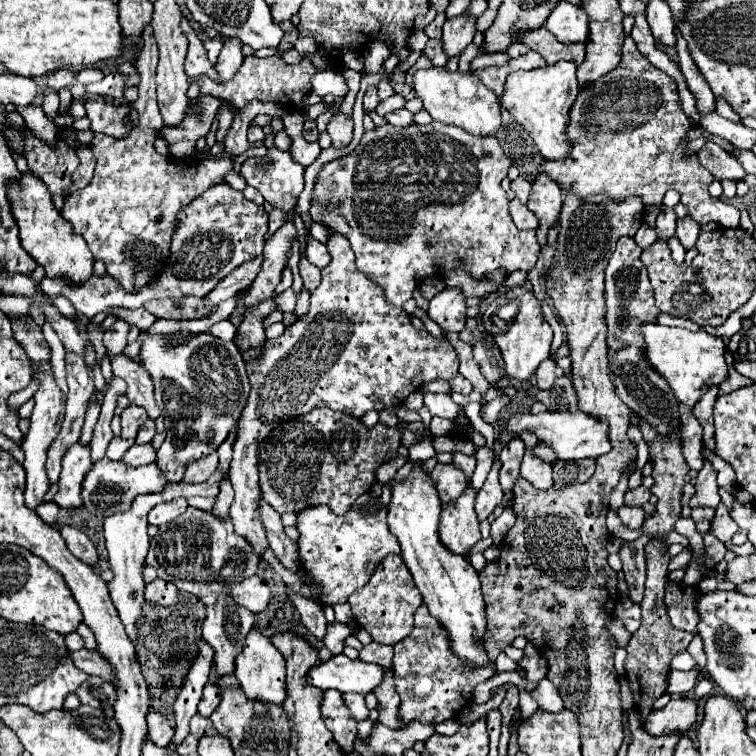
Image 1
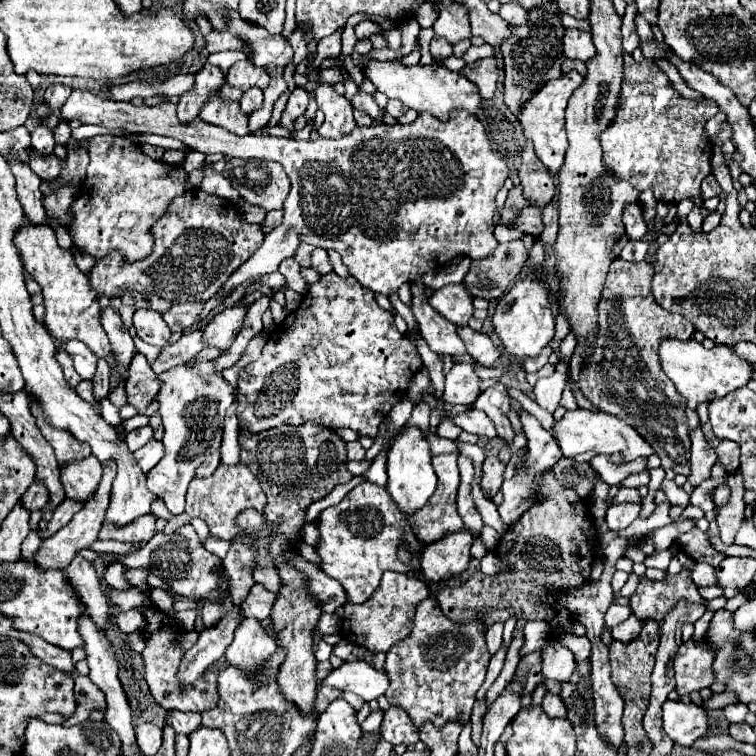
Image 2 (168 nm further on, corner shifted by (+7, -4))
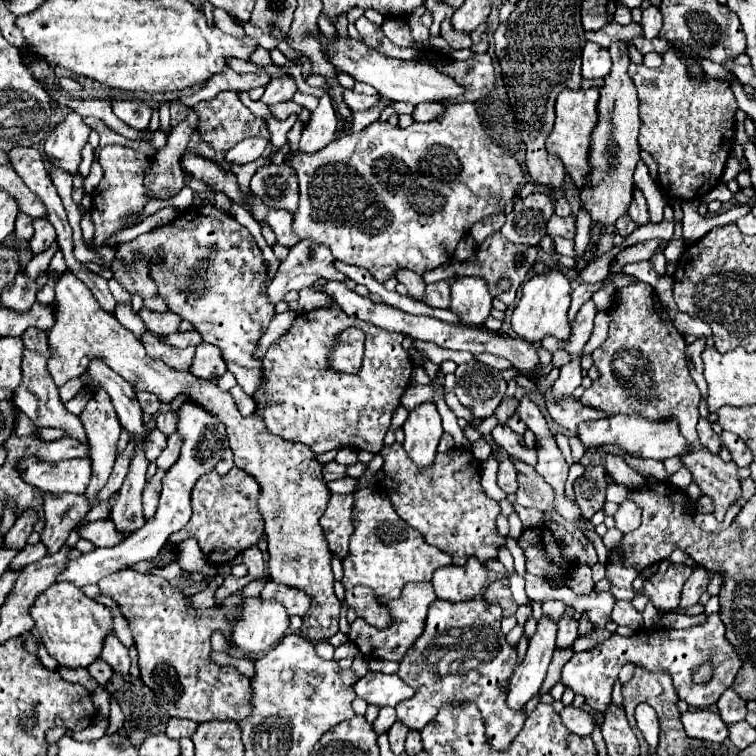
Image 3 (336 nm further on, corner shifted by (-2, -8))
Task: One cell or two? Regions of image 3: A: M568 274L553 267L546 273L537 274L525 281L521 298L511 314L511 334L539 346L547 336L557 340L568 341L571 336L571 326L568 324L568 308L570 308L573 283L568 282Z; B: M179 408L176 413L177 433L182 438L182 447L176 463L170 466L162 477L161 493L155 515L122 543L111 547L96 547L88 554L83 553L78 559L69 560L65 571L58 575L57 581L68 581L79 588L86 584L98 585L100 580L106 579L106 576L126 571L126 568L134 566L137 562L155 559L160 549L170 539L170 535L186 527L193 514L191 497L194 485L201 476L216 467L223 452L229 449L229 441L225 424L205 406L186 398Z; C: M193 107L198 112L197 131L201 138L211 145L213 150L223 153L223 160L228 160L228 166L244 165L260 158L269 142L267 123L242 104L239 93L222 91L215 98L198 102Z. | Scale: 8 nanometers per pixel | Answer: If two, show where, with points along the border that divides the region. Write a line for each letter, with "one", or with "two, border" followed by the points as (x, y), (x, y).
A: one
B: one
C: two, border (267, 136), (258, 134), (245, 137), (222, 152)

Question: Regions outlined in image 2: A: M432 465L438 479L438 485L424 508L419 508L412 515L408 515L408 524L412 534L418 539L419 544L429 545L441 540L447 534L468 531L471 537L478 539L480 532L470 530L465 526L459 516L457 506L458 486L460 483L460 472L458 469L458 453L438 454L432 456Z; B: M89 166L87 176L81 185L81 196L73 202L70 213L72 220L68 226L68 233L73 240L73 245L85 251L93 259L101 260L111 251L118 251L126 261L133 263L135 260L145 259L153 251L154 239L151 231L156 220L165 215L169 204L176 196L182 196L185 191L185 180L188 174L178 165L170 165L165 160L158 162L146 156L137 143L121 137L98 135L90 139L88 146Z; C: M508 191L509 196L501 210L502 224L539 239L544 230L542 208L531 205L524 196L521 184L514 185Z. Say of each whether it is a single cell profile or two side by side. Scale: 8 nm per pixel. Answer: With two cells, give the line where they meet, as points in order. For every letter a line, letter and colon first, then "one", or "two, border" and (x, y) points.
A: one
B: one
C: two, border (531, 205), (525, 207), (511, 225)

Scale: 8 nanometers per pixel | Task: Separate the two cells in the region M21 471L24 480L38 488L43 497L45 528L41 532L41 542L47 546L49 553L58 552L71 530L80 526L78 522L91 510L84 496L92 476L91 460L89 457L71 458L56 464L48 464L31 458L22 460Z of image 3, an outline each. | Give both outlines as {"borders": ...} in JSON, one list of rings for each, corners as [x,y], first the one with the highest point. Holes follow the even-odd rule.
{"borders":[[[[89,457],[71,458],[56,464],[42,463],[37,459],[21,462],[22,477],[42,492],[84,495],[92,476]]],[[[42,492],[41,494],[45,517],[41,542],[47,546],[49,553],[55,553],[62,548],[71,530],[80,526],[78,522],[91,510],[91,506],[84,495],[67,492]]]]}

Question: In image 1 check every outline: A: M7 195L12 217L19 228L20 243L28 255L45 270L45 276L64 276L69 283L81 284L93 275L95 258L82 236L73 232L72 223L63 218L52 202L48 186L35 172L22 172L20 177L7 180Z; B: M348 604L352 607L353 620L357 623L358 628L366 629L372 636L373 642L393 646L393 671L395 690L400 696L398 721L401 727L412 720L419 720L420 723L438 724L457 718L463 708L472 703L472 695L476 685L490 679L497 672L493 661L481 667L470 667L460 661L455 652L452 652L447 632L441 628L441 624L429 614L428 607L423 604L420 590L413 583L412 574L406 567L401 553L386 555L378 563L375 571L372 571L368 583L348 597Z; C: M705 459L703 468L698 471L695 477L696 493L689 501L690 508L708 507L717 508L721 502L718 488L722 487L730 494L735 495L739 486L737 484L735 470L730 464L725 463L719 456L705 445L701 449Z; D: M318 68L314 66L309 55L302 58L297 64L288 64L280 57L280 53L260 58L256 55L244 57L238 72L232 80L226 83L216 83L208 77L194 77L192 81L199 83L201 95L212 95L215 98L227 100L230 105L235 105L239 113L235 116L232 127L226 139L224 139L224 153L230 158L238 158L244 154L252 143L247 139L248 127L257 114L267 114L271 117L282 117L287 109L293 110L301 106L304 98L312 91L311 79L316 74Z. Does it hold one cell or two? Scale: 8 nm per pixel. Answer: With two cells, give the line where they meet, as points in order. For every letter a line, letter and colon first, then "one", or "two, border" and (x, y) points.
A: one
B: two, border (422, 603), (413, 615), (411, 631), (407, 636), (392, 645)
C: two, border (705, 461), (707, 460), (712, 465), (716, 474), (716, 482), (719, 486)
D: two, border (240, 109), (253, 100), (278, 103), (286, 109)

